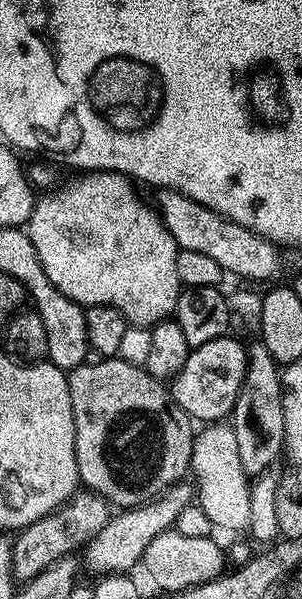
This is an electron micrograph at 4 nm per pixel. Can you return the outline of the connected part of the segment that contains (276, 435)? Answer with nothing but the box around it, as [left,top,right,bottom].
[231,343,285,475]

